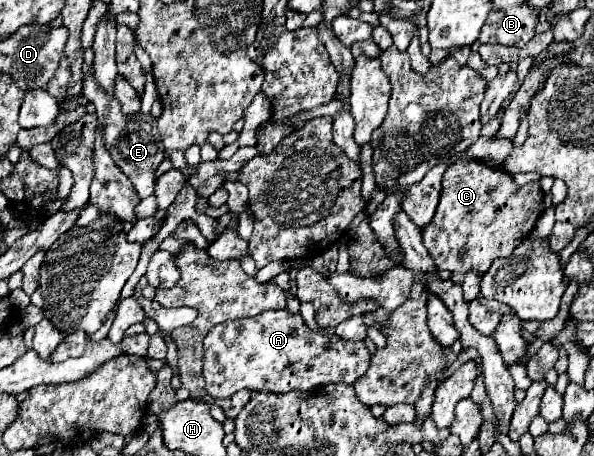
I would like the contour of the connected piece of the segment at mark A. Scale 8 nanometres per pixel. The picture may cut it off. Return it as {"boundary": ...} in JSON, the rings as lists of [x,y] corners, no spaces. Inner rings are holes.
{"boundary":[[[287,309],[219,323],[207,333],[203,349],[205,389],[217,399],[227,399],[241,389],[287,393],[293,389],[307,391],[327,383],[351,385],[355,377],[367,371],[371,357],[363,341],[343,341],[337,335],[311,331],[301,315],[293,315]]]}

